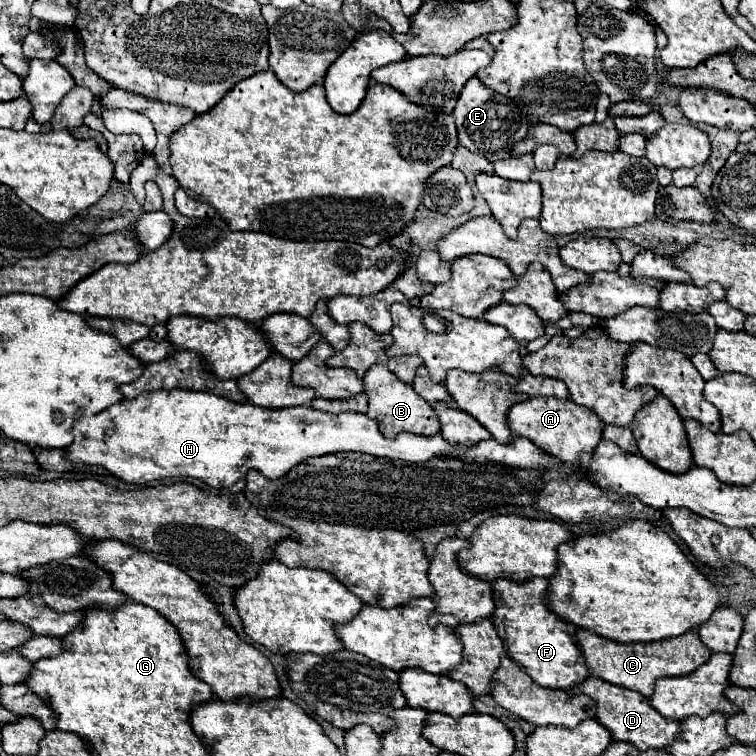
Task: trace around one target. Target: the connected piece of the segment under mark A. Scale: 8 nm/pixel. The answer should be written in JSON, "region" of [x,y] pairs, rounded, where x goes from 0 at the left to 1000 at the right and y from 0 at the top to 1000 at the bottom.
{"region":[[[706,525],[693,533],[683,533],[672,546],[672,562],[683,578],[698,578],[709,591],[730,599],[730,604],[751,615],[778,615],[783,594],[788,594],[799,570],[799,560],[783,541],[767,538],[754,528],[735,525]]]}

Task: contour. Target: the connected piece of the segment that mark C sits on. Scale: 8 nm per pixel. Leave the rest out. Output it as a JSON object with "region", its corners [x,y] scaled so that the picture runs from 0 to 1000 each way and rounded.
{"region":[[[762,832],[762,848],[765,856],[770,858],[780,893],[788,893],[810,906],[844,914],[852,922],[862,919],[868,898],[913,893],[942,866],[942,861],[926,848],[923,837],[918,835],[902,837],[899,843],[868,848],[868,851],[812,851],[802,843],[780,837],[778,832]]]}

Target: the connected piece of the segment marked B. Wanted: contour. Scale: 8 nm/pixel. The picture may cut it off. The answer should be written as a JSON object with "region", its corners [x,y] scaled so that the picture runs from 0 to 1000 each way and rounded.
{"region":[[[492,483],[487,493],[481,496],[481,509],[484,509],[484,522],[487,522],[487,552],[497,554],[503,562],[503,570],[508,578],[524,578],[526,573],[548,573],[548,575],[561,575],[571,578],[582,573],[582,557],[571,541],[571,536],[545,515],[545,509],[532,507],[516,488],[508,483]]]}

